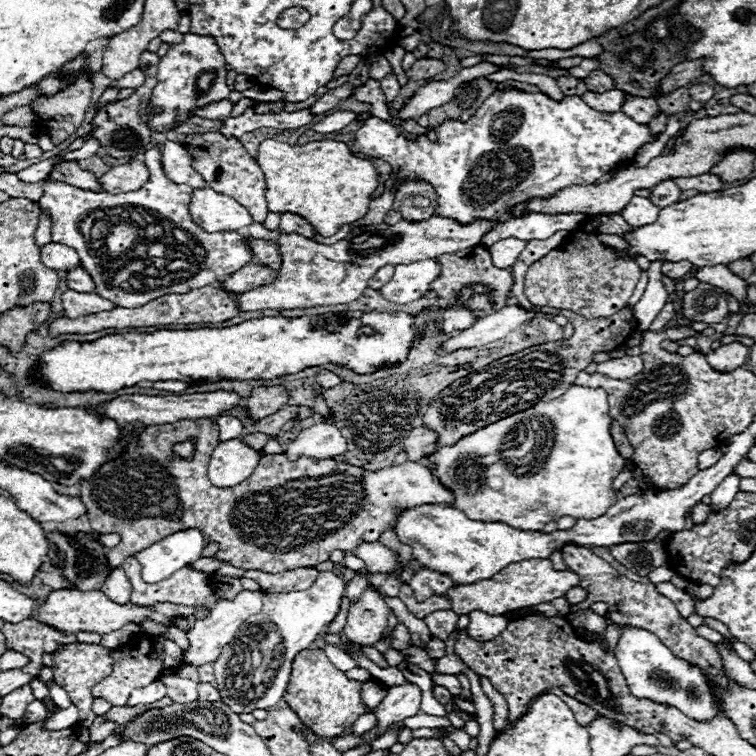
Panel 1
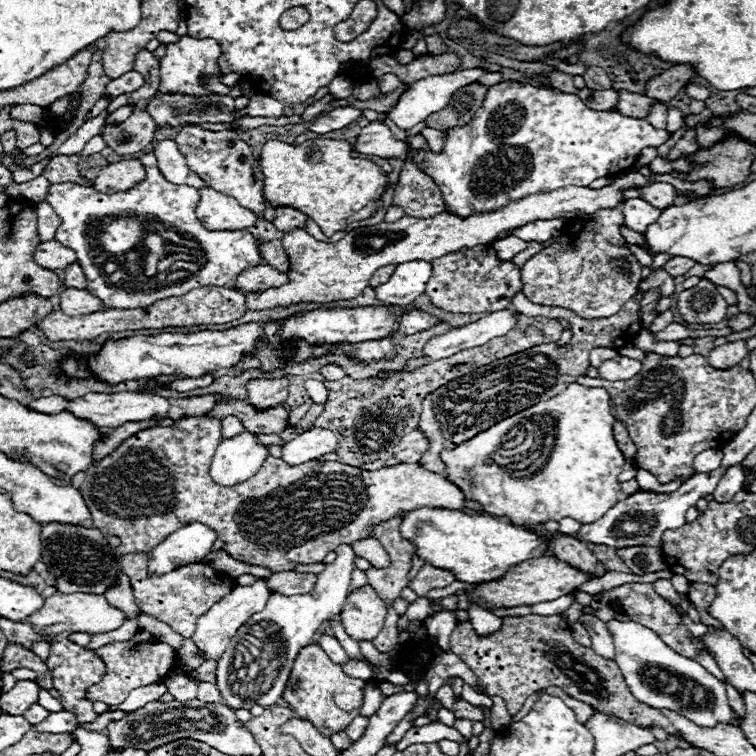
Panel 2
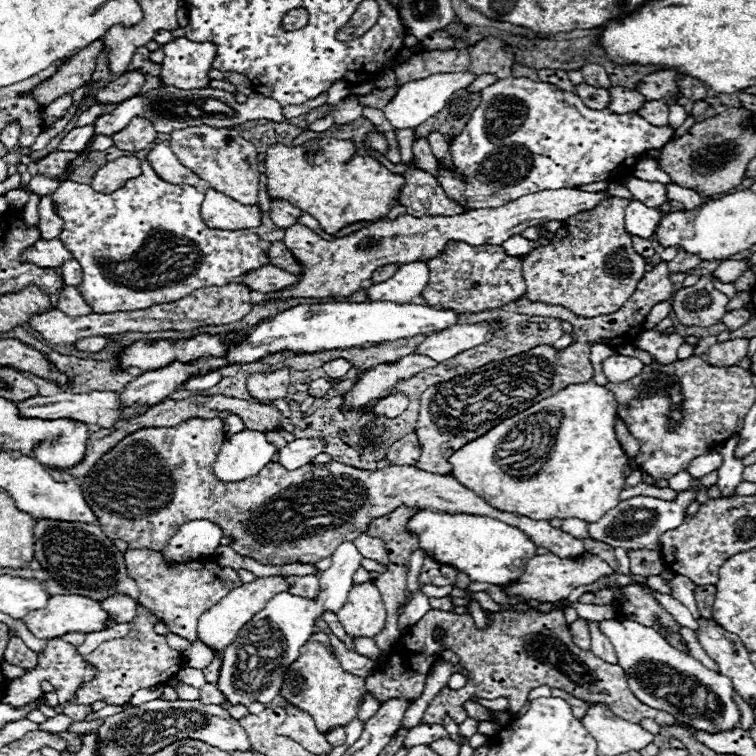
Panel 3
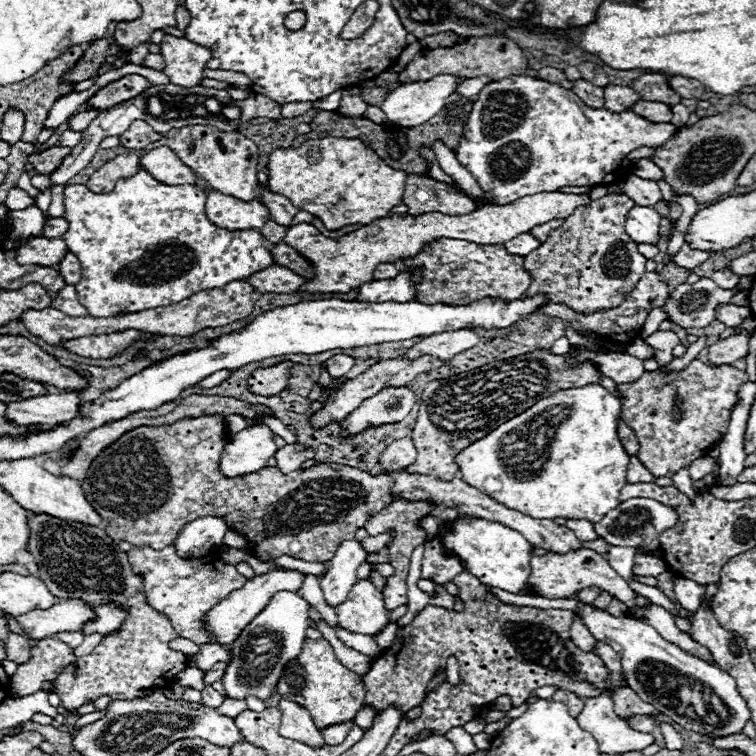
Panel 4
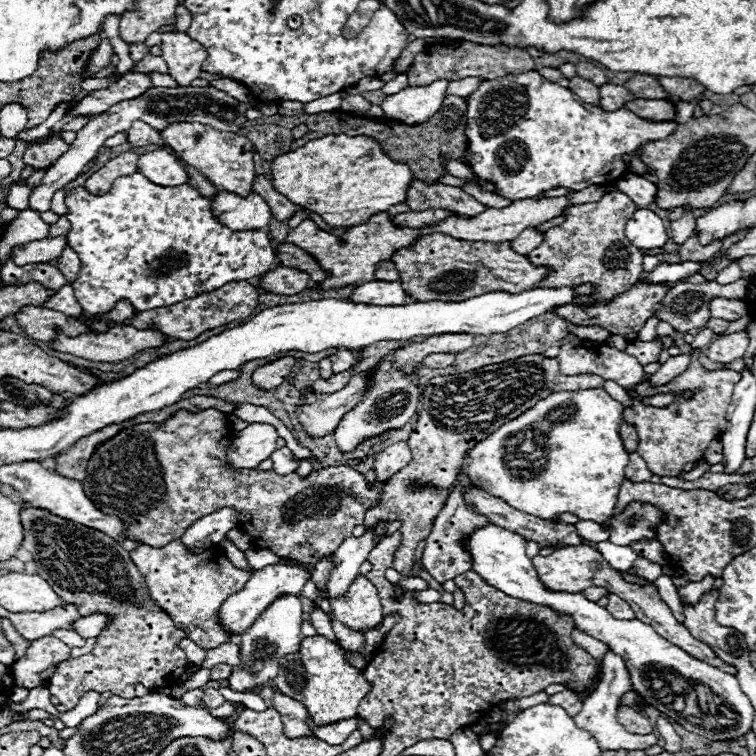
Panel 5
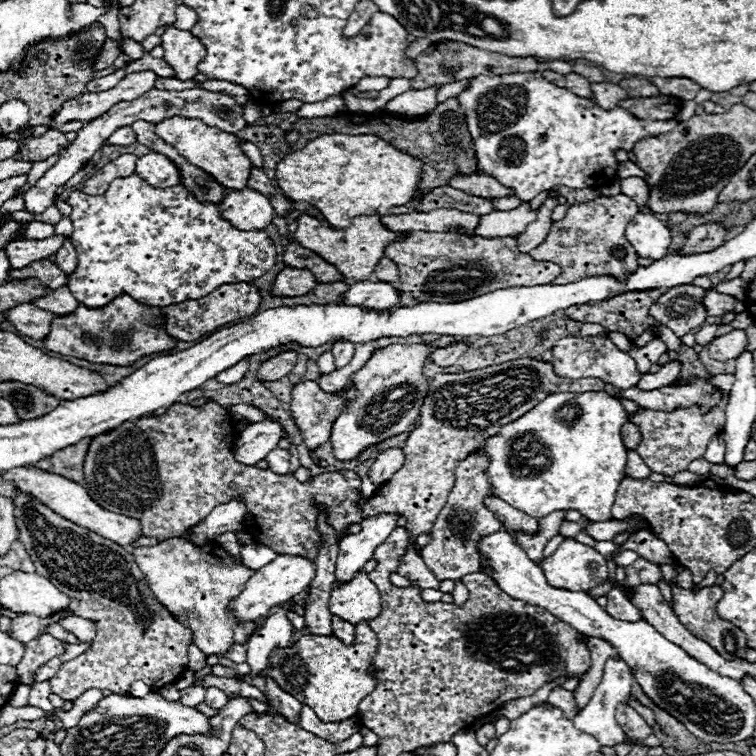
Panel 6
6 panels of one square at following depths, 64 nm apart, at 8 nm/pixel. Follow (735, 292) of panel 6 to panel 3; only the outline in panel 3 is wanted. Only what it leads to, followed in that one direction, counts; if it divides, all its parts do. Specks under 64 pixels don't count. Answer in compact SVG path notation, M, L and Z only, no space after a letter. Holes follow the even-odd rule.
M702 276L694 286L680 288L672 298L672 310L680 324L686 326L712 326L724 316L728 298L718 292L712 278Z

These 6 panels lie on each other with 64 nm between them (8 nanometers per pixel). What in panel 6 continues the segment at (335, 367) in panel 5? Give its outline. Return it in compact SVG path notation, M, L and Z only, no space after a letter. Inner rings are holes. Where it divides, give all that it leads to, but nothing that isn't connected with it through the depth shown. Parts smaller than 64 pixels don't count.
M336 342L332 346L332 354L334 354L336 368L344 368L354 356L354 344L350 344L350 342Z

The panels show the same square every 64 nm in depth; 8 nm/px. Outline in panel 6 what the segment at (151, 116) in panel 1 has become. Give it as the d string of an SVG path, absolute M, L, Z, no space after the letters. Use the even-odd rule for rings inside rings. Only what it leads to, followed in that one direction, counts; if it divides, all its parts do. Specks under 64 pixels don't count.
M166 26L162 48L164 60L172 66L178 80L192 80L198 74L196 64L206 56L206 48L196 36L188 30L176 30L174 26Z

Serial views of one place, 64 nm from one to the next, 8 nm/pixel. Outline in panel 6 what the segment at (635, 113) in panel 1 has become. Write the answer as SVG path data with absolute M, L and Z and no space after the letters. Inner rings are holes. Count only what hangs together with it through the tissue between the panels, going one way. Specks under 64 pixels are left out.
M610 82L592 84L592 92L594 92L592 102L598 104L600 108L604 108L604 110L612 110L612 108L618 106L618 102L628 98L624 88L620 88L618 84L610 84Z

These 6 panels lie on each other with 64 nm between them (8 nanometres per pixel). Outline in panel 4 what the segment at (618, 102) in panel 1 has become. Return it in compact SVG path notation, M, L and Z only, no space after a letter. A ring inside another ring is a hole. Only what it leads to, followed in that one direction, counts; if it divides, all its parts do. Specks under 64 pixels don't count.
M586 80L574 82L574 94L580 96L580 100L590 108L604 108L604 88L598 88Z

